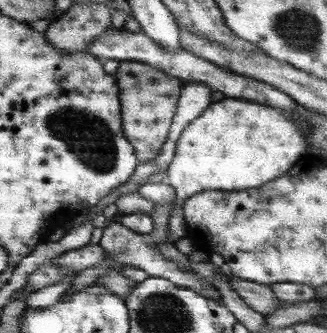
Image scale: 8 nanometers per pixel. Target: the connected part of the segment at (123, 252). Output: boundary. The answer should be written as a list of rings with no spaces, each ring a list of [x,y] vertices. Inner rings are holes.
[[[159,203],[157,204],[156,223],[154,225],[154,231],[151,234],[139,234],[129,230],[124,224],[120,222],[110,222],[109,226],[104,228],[103,235],[99,244],[101,248],[105,249],[106,256],[112,260],[112,262],[120,262],[120,264],[129,264],[137,266],[143,269],[149,277],[163,277],[167,280],[173,281],[175,286],[183,287],[187,290],[192,290],[205,298],[209,298],[214,301],[220,300],[220,294],[214,289],[203,277],[192,275],[191,273],[181,270],[175,262],[169,260],[159,249],[158,244],[167,239],[168,224],[171,214],[172,203]]]

